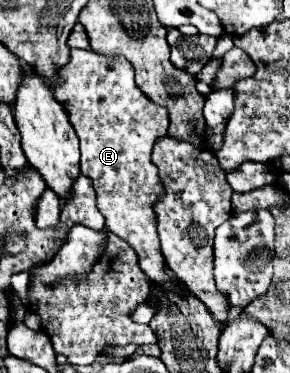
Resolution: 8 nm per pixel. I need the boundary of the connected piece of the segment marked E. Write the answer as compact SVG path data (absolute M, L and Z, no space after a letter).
M70 50L70 62L58 68L54 76L54 98L66 108L70 122L80 138L80 170L94 184L98 196L98 210L106 218L106 230L124 238L138 256L140 268L150 280L162 288L170 288L172 282L164 272L164 256L160 252L156 234L156 216L152 212L154 202L164 194L158 178L158 170L150 160L156 138L168 134L168 110L146 98L134 84L134 68L124 58L106 58L92 50Z

